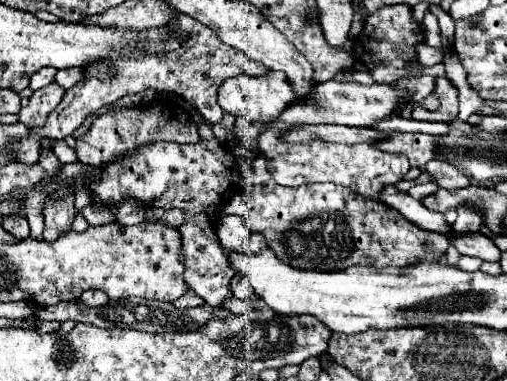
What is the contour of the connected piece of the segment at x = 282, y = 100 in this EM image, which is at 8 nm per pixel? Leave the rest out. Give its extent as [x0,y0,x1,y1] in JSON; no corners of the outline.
[218,71,296,123]

